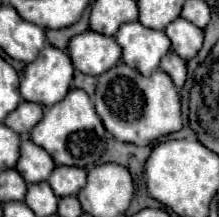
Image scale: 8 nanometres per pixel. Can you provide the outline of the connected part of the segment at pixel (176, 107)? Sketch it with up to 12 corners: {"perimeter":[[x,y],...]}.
{"perimeter":[[119,62],[97,78],[107,132],[149,146],[181,130],[181,96],[161,68]]}

